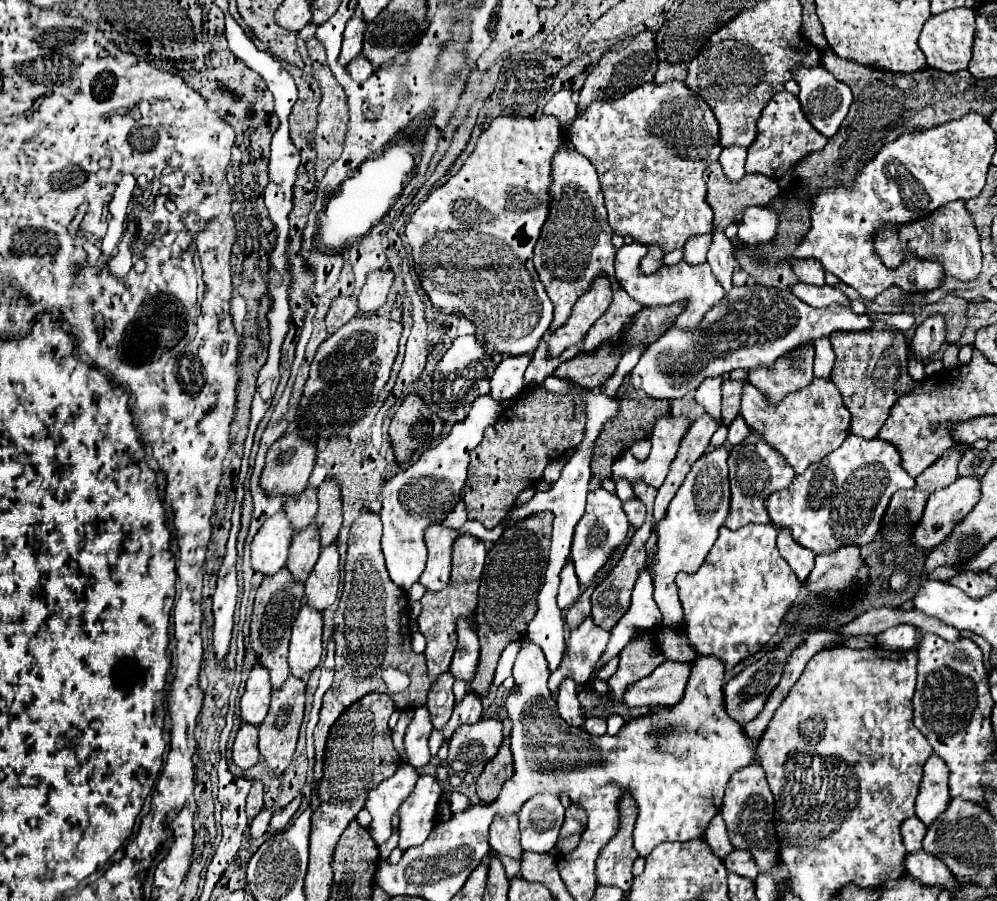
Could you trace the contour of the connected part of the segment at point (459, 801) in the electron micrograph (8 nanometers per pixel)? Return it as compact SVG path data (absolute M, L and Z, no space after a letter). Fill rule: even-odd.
M452 790L452 792L446 792L448 796L450 796L450 800L452 800L452 804L450 804L450 808L454 810L454 812L464 812L468 806L470 806L470 800L464 796L464 794L460 794L460 792L456 792L456 790Z

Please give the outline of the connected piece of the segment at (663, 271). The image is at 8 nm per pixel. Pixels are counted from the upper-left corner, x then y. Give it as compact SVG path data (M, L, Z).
M638 242L624 244L618 249L615 257L615 276L622 284L622 288L640 304L644 306L666 306L666 304L674 304L674 302L688 302L684 312L676 318L678 326L686 326L686 328L694 328L704 312L708 308L712 308L712 304L716 304L716 300L720 300L724 296L724 288L720 286L720 282L716 280L716 276L710 270L710 264L688 264L688 262L680 262L676 266L662 266L660 270L656 270L654 274L642 274L640 270L640 261L647 253L647 246Z

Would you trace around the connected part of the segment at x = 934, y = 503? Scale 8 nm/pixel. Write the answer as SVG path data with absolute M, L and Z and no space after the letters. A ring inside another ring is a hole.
M962 476L958 478L954 484L934 492L928 502L926 502L926 508L924 508L924 514L920 518L920 524L914 528L912 532L912 544L920 550L932 550L936 548L948 534L950 530L954 528L954 524L958 524L978 502L980 498L980 484L974 476Z

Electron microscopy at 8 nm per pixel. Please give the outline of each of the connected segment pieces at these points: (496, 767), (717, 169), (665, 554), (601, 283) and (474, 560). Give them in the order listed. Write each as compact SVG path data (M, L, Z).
M506 732L506 738L498 750L498 754L486 764L482 774L476 780L476 792L482 802L494 802L500 794L502 784L512 778L514 774L514 758L510 752L510 734Z
M712 162L706 172L704 172L704 180L706 180L706 186L708 186L708 204L710 208L714 210L714 226L720 224L720 228L726 228L728 224L734 224L734 222L740 222L742 220L742 214L744 214L744 208L756 204L756 206L768 206L780 192L778 188L778 182L764 176L764 174L746 174L742 180L738 182L730 182L724 172L722 172L722 166L718 162Z
M714 448L700 456L686 476L678 494L668 506L668 512L662 522L658 522L658 550L654 556L654 600L662 612L664 624L672 630L680 630L684 624L682 604L678 598L678 588L674 584L674 574L678 572L696 572L710 548L718 538L718 528L724 524L724 516L728 516L728 500L730 500L730 484L728 484L728 466L726 460L730 456L728 448Z
M598 278L596 284L592 284L592 288L584 296L580 296L580 300L574 304L568 324L558 328L552 336L544 336L548 344L548 352L552 356L558 356L562 354L564 348L578 344L588 332L588 328L606 312L610 302L612 302L610 284L608 280Z
M458 534L452 546L452 576L448 588L444 588L442 592L426 592L420 600L422 614L418 618L418 626L420 626L420 634L426 638L424 654L426 654L430 680L436 680L436 676L440 676L450 668L450 660L456 648L456 618L470 616L470 620L474 620L478 582L484 570L484 560L486 560L484 542L472 534Z

